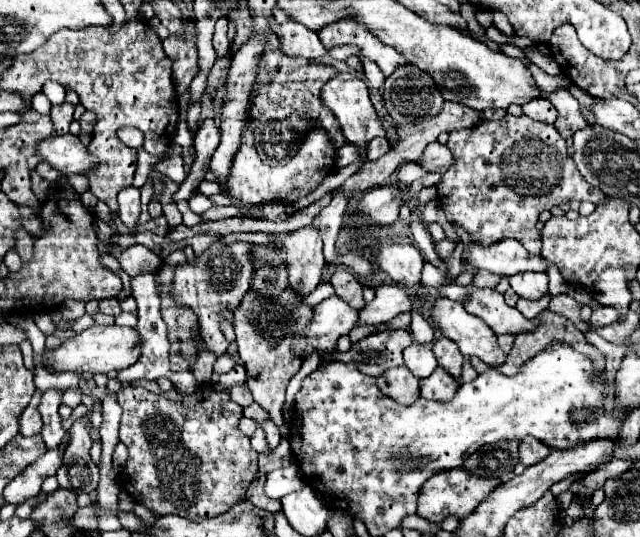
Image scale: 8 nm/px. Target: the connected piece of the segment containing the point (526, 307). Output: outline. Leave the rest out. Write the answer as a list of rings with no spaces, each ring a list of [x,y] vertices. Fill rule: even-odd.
[[[544,295],[544,297],[536,299],[536,301],[520,297],[520,299],[518,299],[518,303],[516,303],[516,309],[518,309],[524,317],[534,319],[542,309],[546,309],[546,307],[548,307],[548,303],[550,303],[550,295]]]

